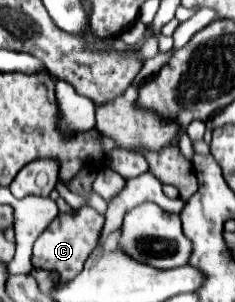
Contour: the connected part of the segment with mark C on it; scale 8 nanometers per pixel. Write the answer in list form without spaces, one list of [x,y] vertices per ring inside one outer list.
[[[82,206],[72,214],[58,214],[50,226],[38,236],[32,252],[32,266],[36,270],[50,270],[58,274],[58,284],[72,280],[84,266],[88,254],[98,246],[102,236],[104,216],[90,206]]]

